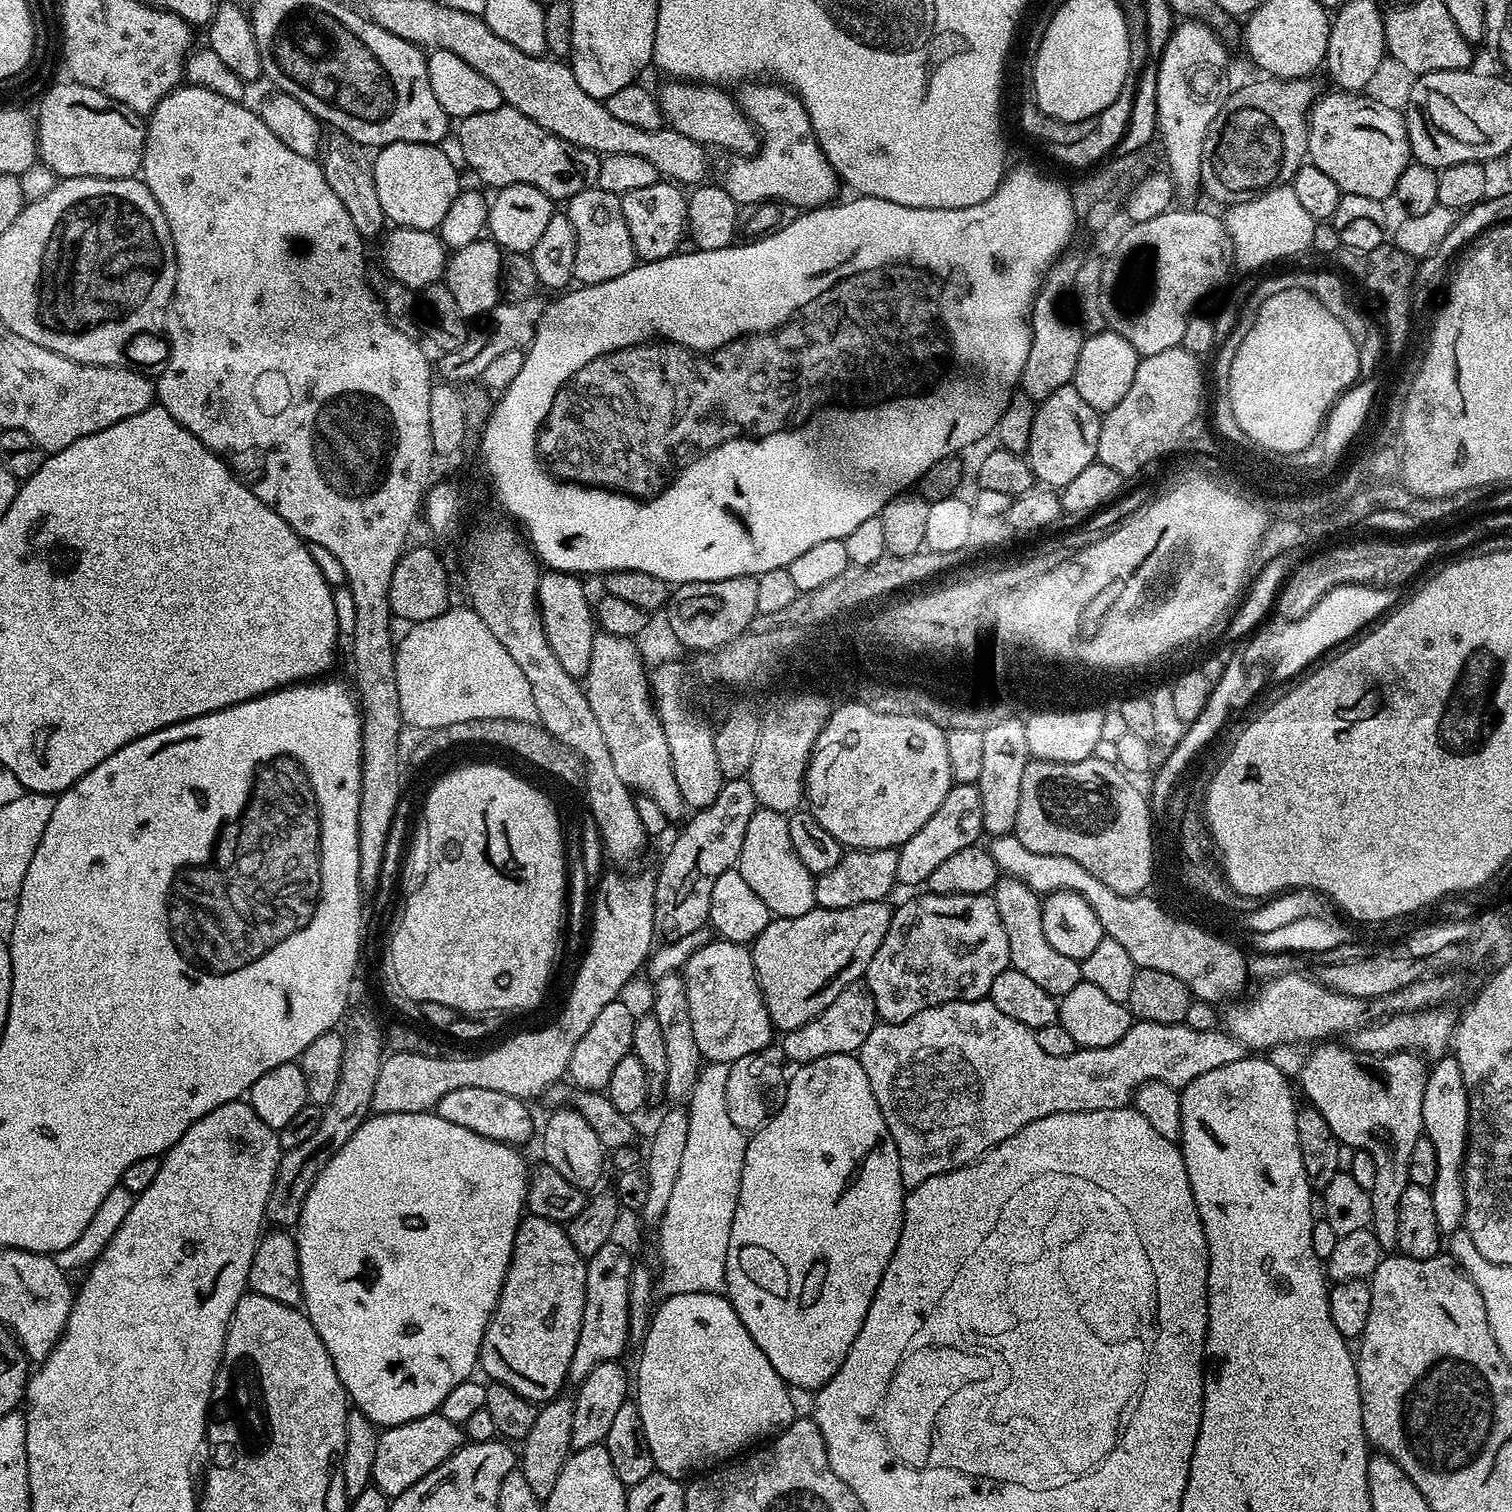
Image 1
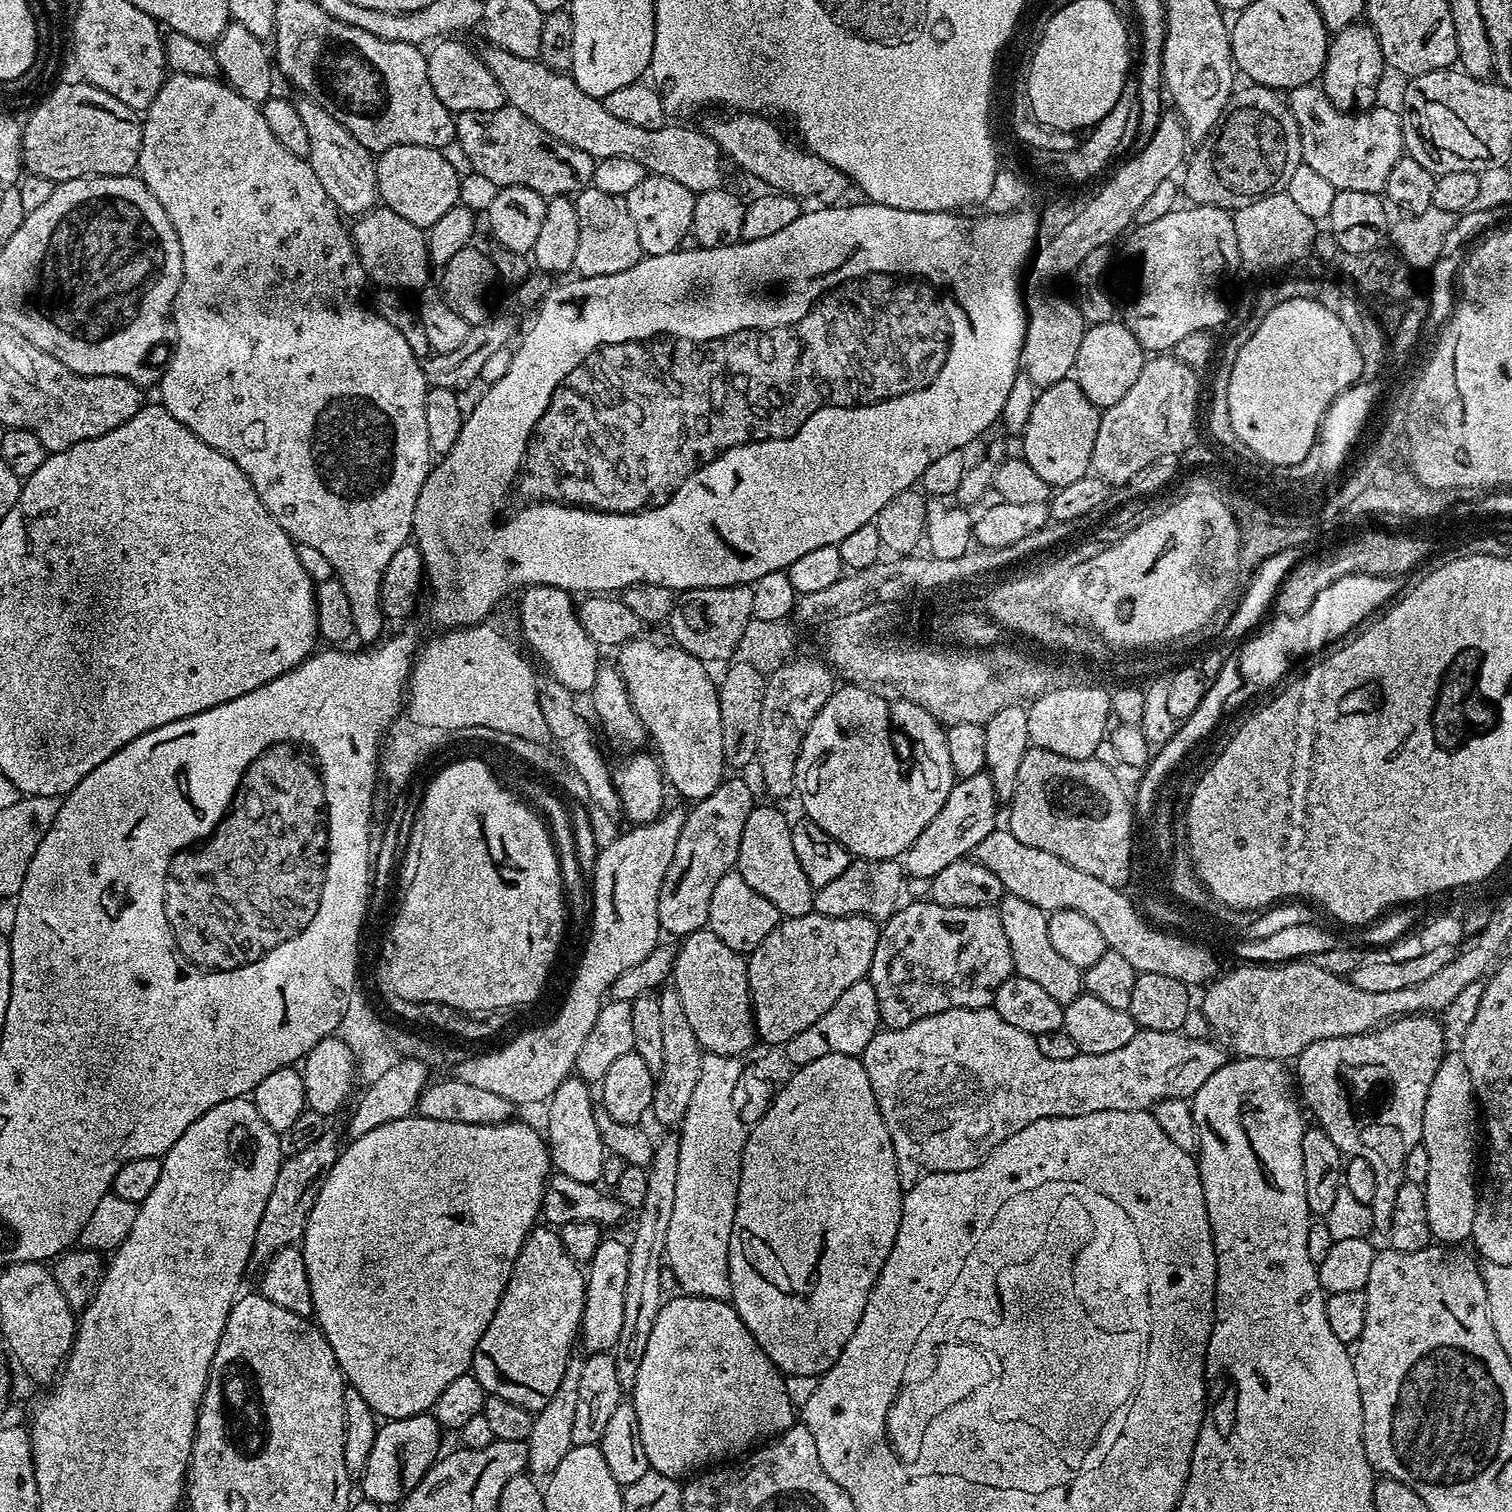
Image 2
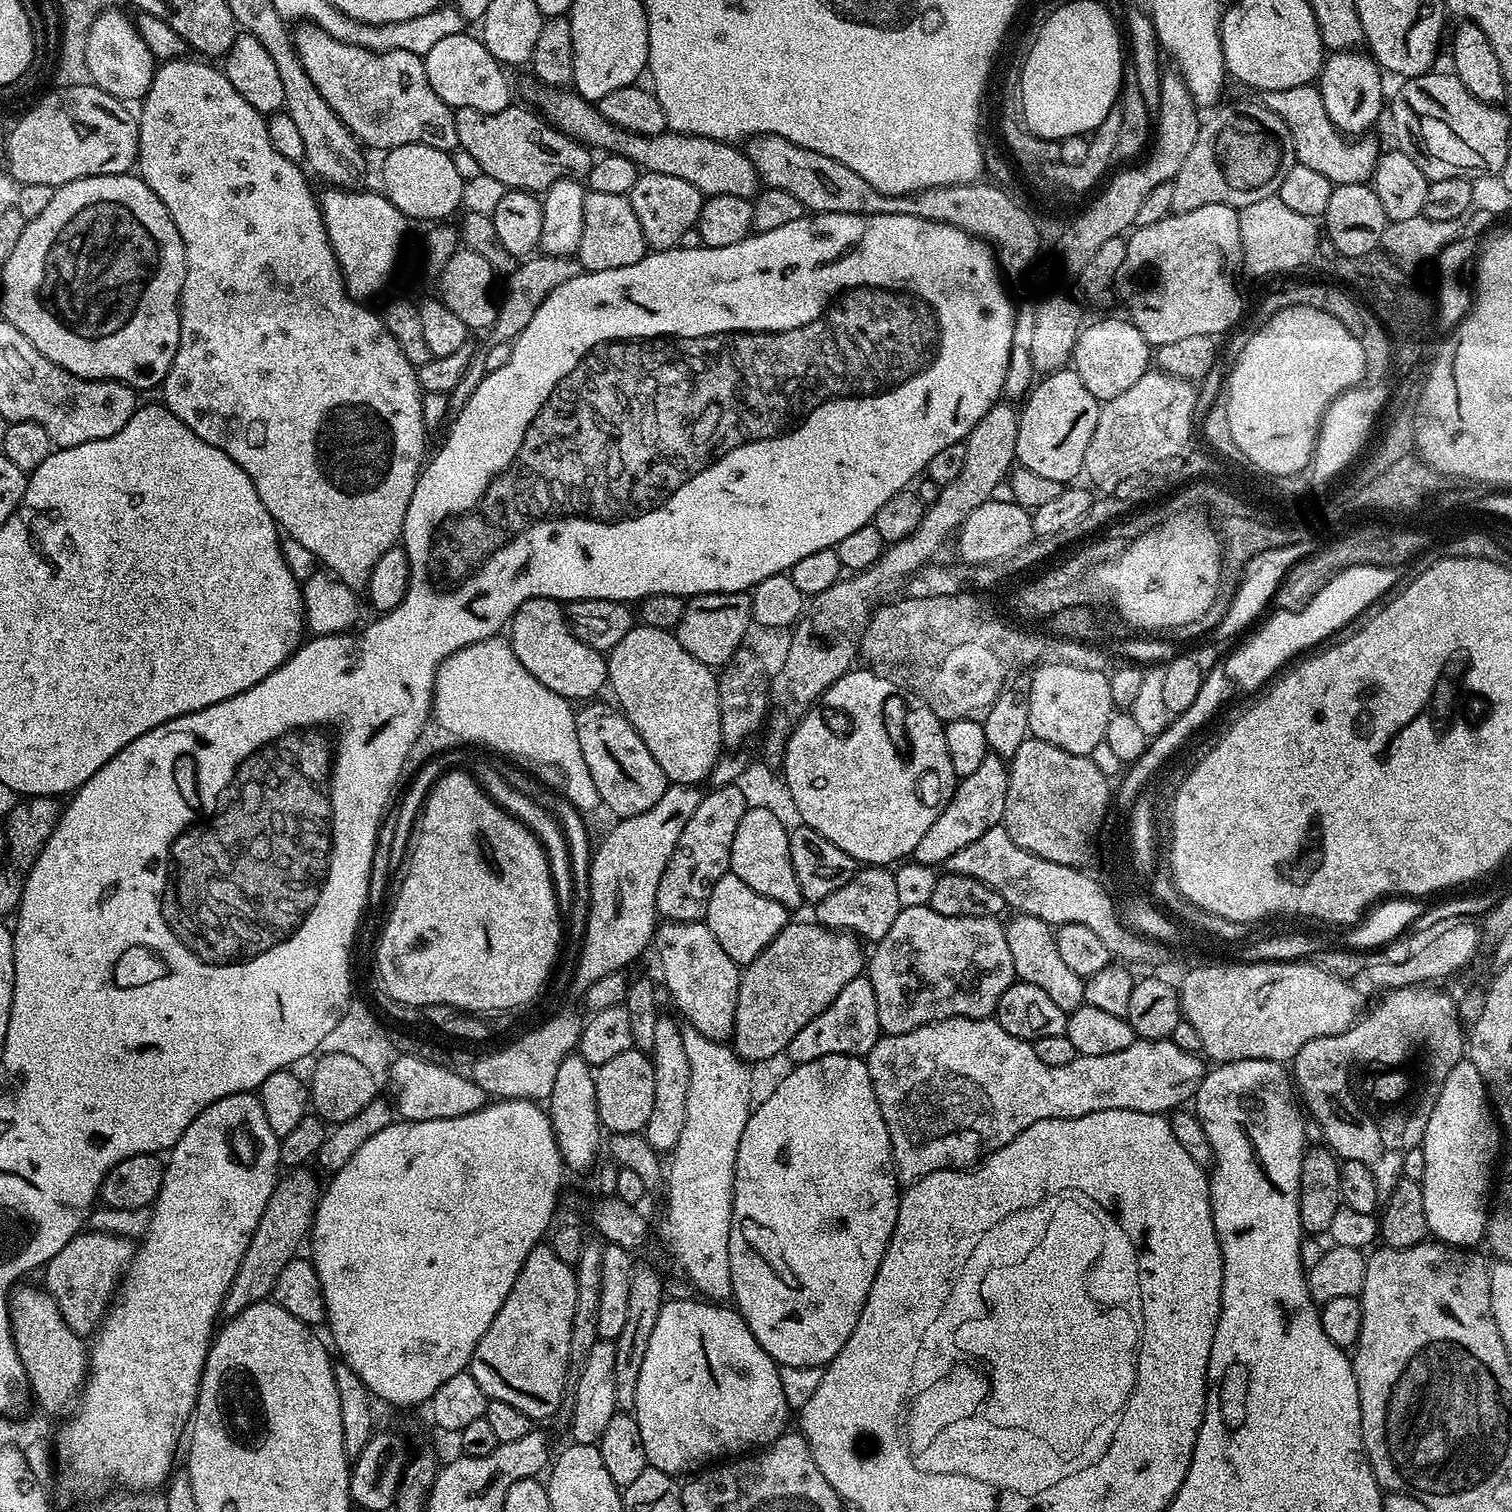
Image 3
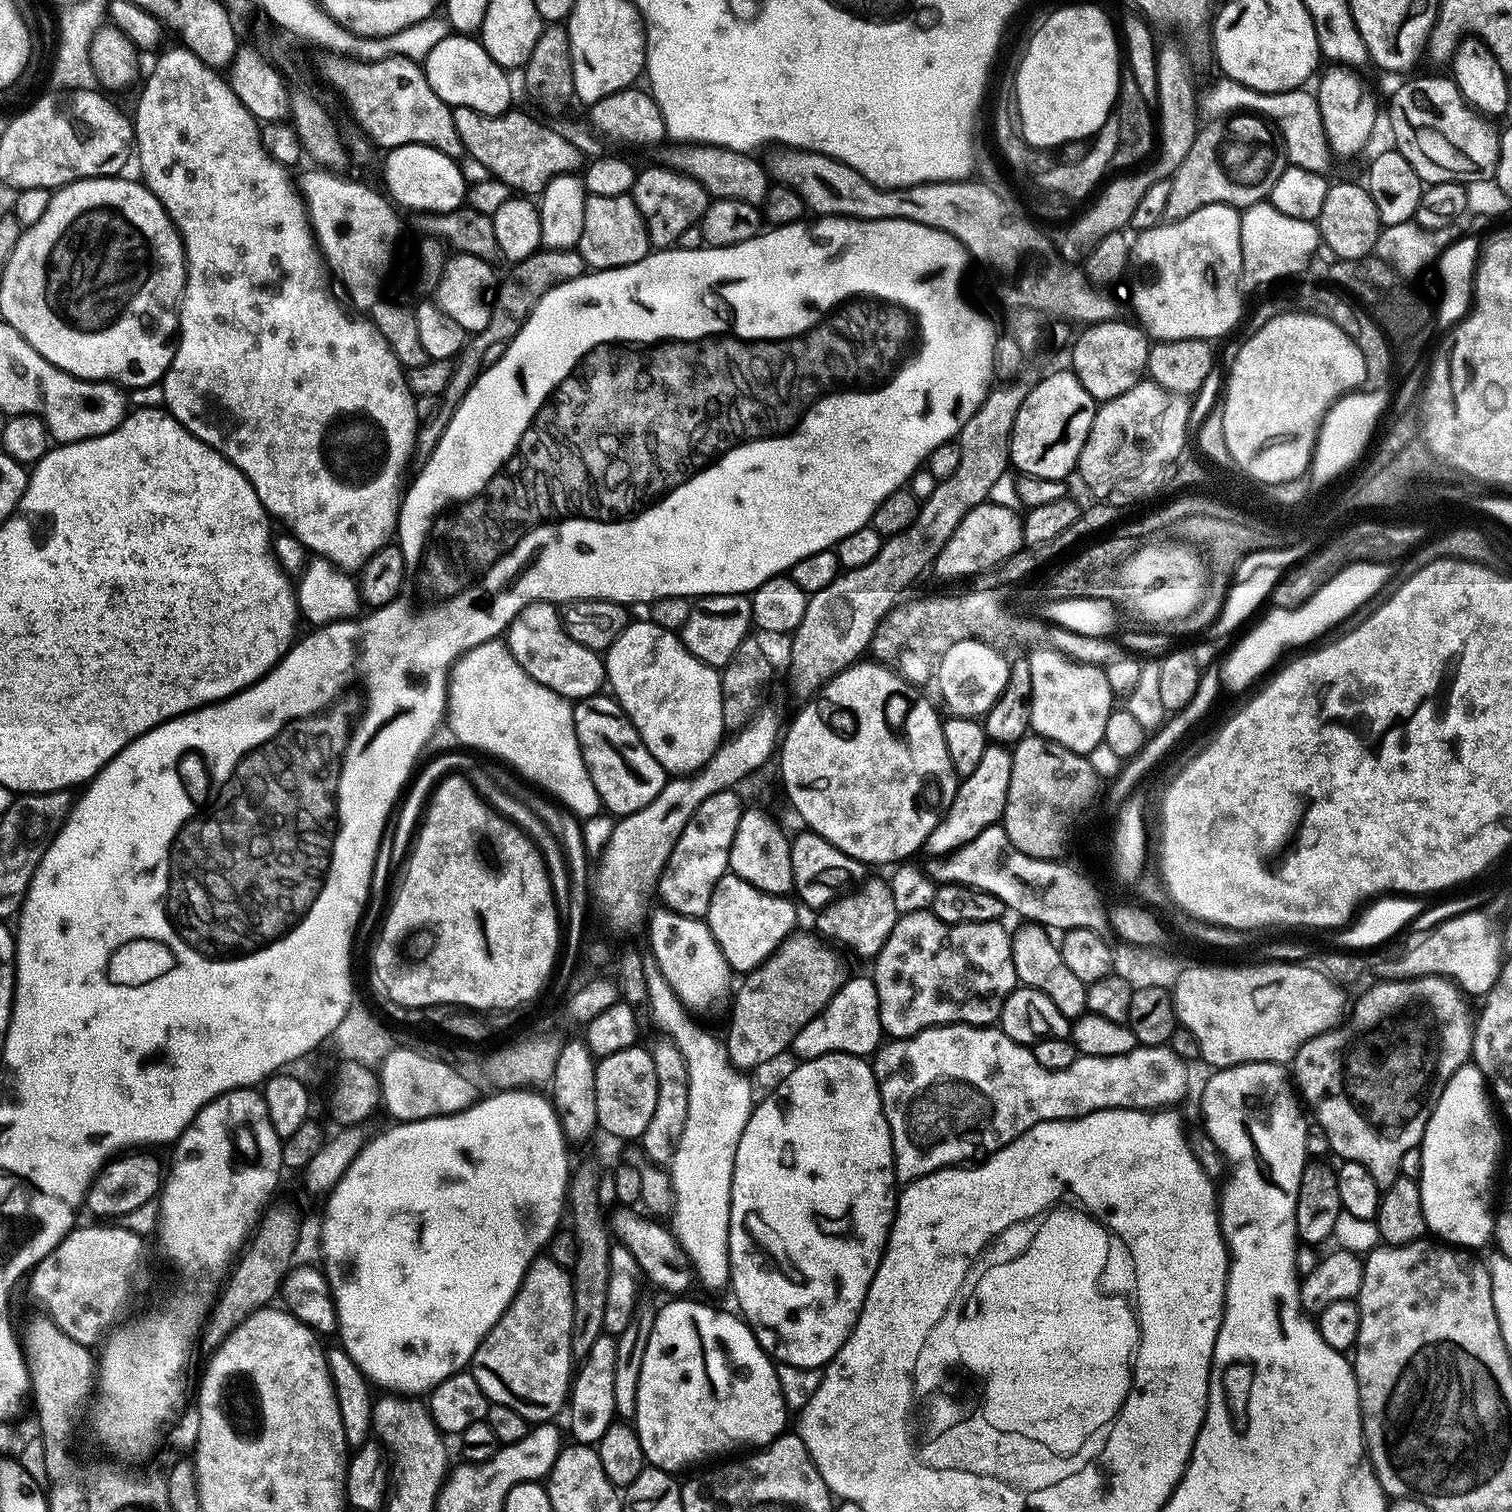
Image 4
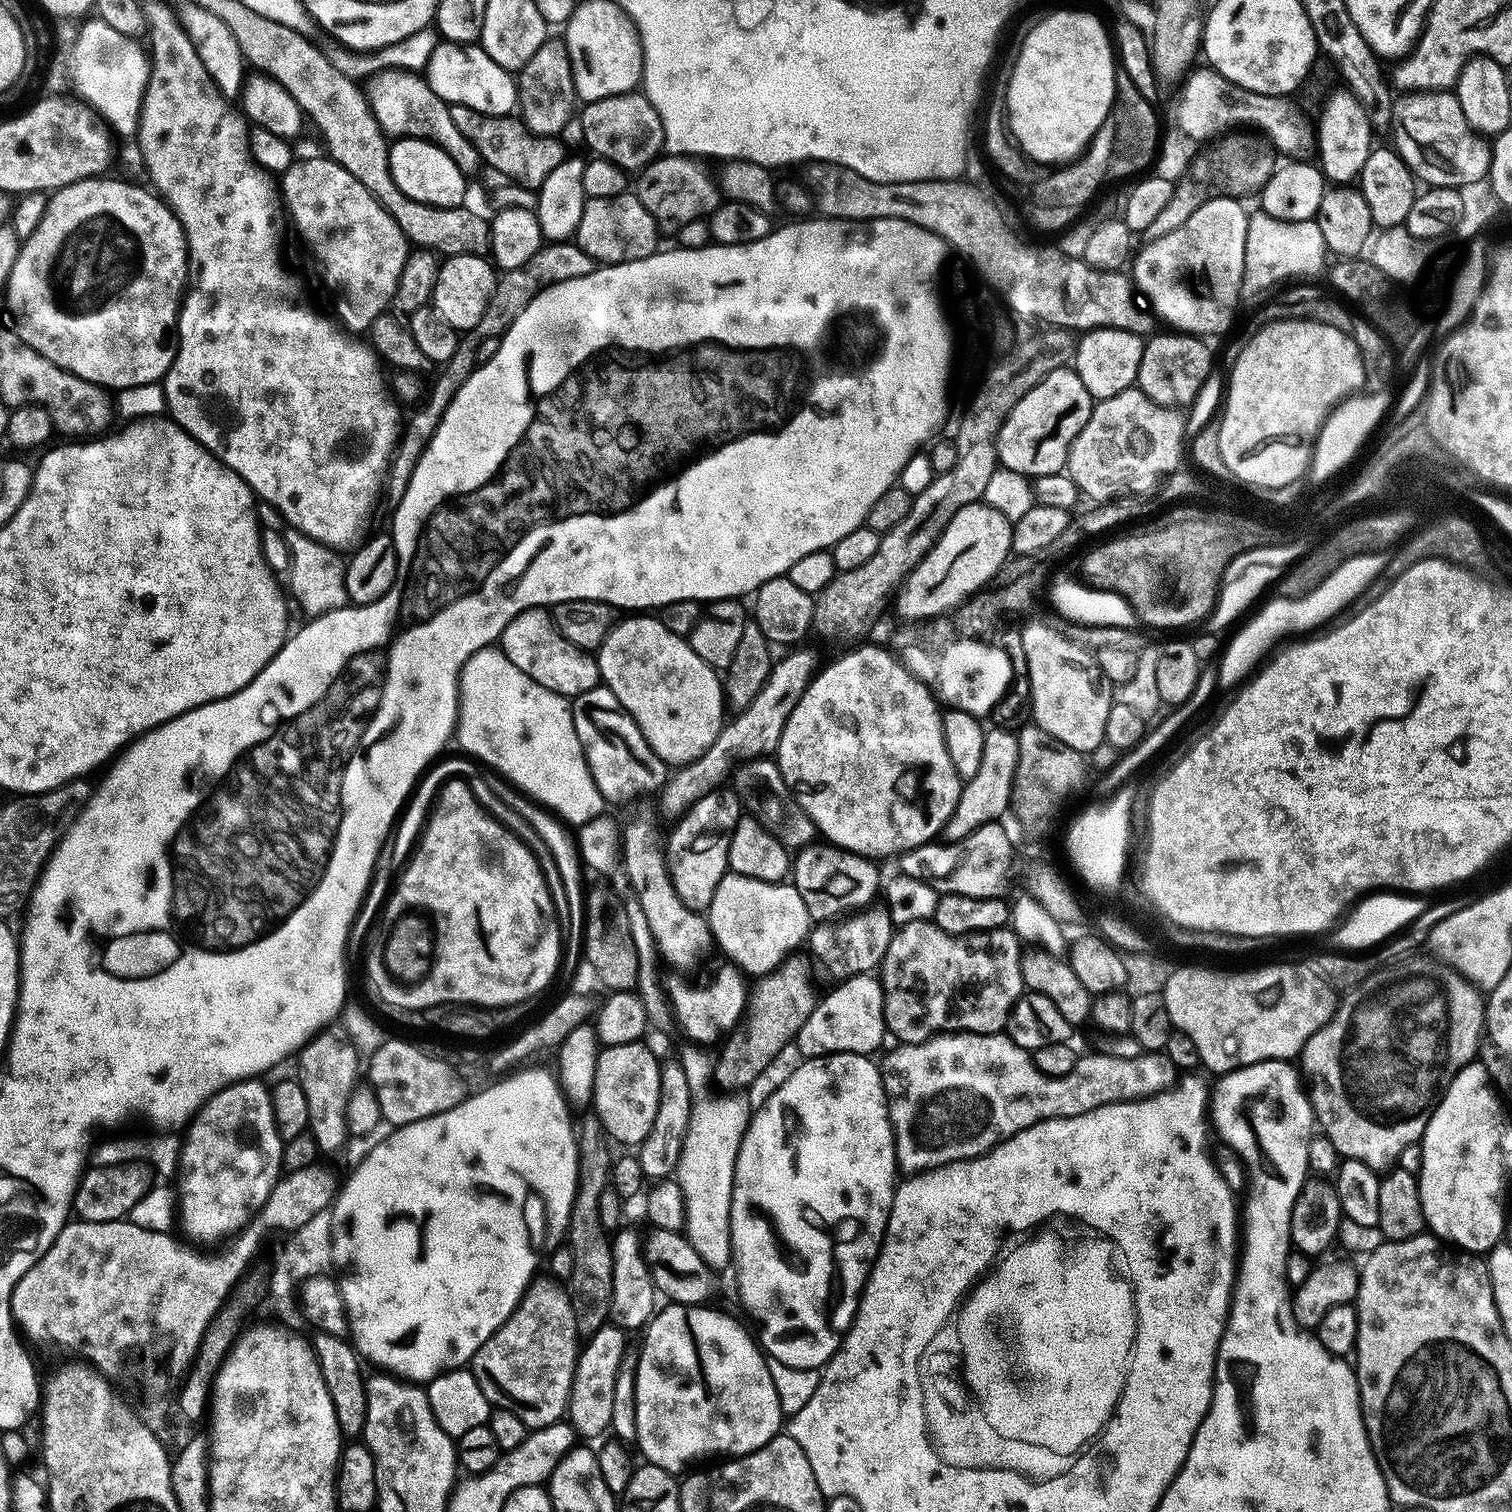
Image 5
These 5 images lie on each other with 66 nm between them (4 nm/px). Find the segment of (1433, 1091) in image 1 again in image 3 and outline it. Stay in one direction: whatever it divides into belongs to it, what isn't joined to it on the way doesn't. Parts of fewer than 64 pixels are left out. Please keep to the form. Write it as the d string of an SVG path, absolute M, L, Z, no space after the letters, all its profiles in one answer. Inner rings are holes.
M1465 1058L1454 1066L1454 1070L1450 1070L1450 1074L1444 1079L1442 1090L1438 1094L1438 1102L1434 1106L1434 1110L1430 1114L1430 1122L1424 1131L1424 1139L1422 1147L1424 1157L1426 1158L1426 1170L1424 1171L1424 1179L1422 1187L1424 1190L1424 1201L1426 1202L1426 1222L1428 1223L1428 1231L1437 1241L1453 1246L1476 1246L1476 1243L1483 1241L1486 1236L1488 1227L1488 1214L1490 1211L1490 1184L1488 1188L1488 1163L1492 1160L1492 1155L1497 1155L1498 1149L1502 1144L1502 1133L1498 1127L1497 1121L1494 1119L1493 1109L1490 1107L1488 1093L1482 1082L1482 1078L1478 1074L1478 1070L1472 1064L1471 1060Z

